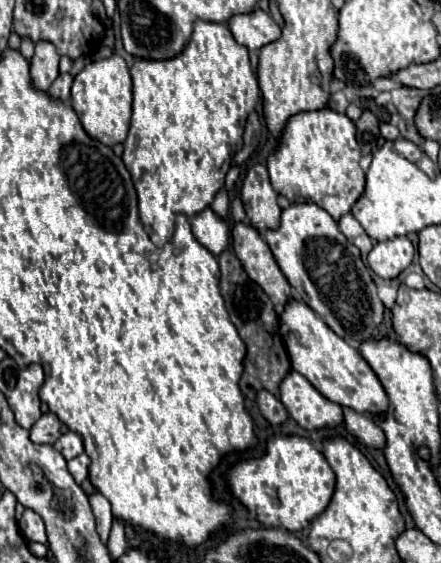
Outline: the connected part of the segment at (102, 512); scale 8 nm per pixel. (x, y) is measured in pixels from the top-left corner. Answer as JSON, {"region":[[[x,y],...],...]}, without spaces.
{"region":[[[92,492],[88,496],[90,506],[92,506],[92,514],[96,518],[96,530],[100,534],[100,538],[104,542],[108,542],[108,534],[112,528],[112,510],[110,510],[110,502],[106,496],[102,496],[100,492]]]}

